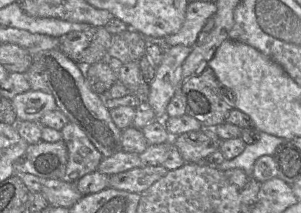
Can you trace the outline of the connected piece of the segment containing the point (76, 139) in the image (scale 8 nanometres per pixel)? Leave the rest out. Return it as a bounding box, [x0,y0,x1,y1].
[61,122,104,182]

